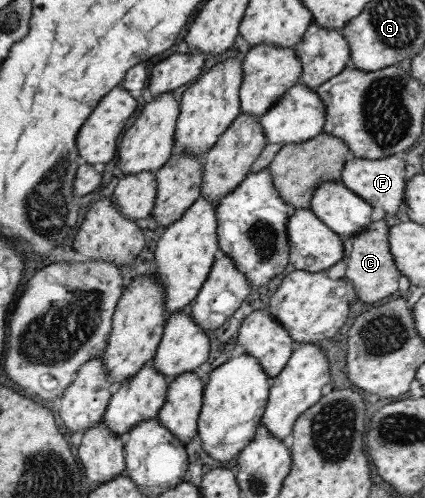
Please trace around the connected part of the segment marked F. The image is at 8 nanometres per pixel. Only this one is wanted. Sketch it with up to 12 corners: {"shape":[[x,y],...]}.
{"shape":[[396,155],[351,157],[339,180],[372,207],[394,215],[405,164]]}

